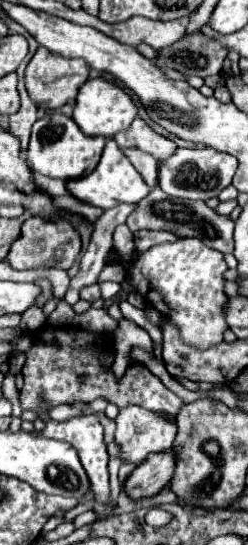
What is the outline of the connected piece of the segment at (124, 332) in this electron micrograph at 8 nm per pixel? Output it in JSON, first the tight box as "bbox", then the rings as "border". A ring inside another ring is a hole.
{"bbox":[112,321,154,379],"border":[[[120,321],[118,331],[114,331],[114,349],[116,349],[116,359],[112,363],[112,371],[116,373],[118,379],[124,377],[124,371],[128,369],[128,351],[132,347],[142,347],[146,351],[154,351],[152,339],[144,329],[138,329],[130,321]]]}

